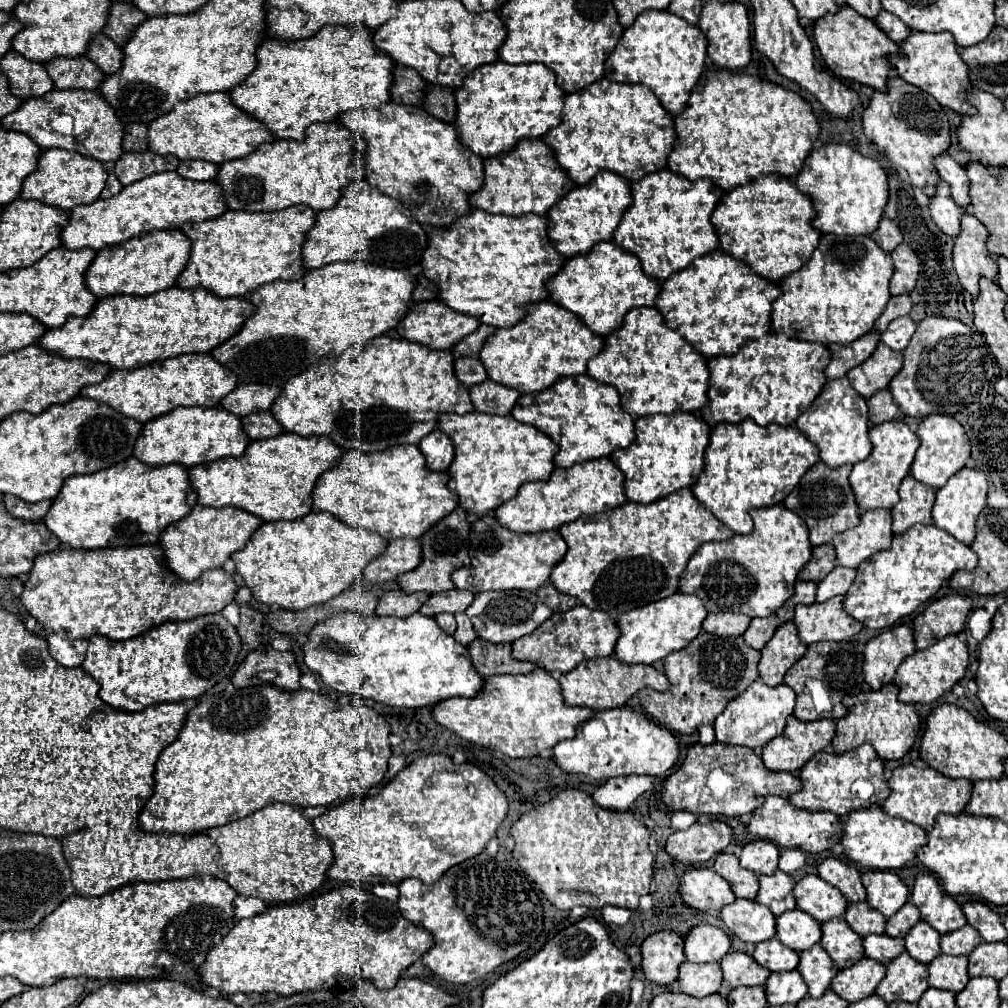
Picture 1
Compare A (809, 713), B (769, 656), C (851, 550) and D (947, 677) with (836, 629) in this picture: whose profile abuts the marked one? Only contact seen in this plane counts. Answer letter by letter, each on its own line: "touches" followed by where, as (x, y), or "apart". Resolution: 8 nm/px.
A: touches (829, 641)
B: touches (797, 634)
C: apart
D: apart

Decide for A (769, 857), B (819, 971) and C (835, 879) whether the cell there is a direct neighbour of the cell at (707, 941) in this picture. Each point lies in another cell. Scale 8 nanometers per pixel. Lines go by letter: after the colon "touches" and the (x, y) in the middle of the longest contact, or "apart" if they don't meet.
A: apart
B: apart
C: apart

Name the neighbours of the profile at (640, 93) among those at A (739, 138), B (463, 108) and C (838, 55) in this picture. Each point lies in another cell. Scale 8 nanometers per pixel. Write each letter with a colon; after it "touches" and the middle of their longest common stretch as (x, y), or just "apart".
A: touches (674, 142)
B: touches (559, 120)
C: apart

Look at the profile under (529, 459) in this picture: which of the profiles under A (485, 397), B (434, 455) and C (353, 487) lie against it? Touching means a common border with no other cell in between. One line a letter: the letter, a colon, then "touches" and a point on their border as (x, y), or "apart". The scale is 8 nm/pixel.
A: touches (490, 413)
B: touches (452, 445)
C: touches (450, 489)

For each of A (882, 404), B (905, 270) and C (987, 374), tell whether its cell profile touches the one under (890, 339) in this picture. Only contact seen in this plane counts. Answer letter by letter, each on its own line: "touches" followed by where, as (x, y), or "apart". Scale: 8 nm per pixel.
A: apart
B: apart
C: touches (910, 337)

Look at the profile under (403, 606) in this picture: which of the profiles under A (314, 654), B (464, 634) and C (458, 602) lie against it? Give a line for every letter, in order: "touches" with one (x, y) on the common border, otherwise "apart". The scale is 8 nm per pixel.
A: touches (396, 616)
B: apart
C: touches (424, 602)

